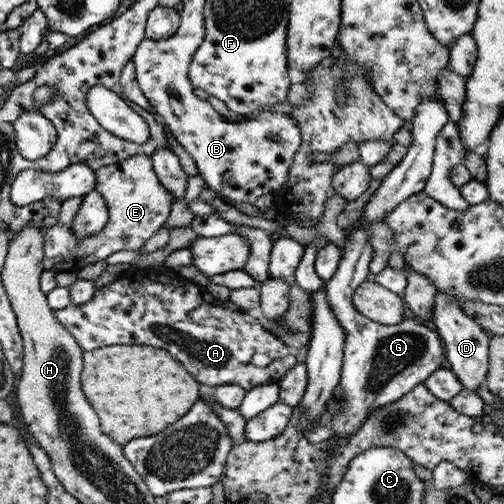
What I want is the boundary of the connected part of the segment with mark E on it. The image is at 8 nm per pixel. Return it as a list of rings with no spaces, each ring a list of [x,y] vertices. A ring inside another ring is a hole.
[[[140,153],[114,164],[101,166],[95,173],[95,190],[109,205],[109,222],[99,234],[77,236],[73,234],[72,224],[77,210],[81,208],[83,197],[74,197],[62,202],[57,223],[49,229],[45,228],[46,271],[77,271],[88,264],[104,260],[115,252],[138,250],[144,247],[148,238],[165,226],[175,196],[161,183],[150,155]]]

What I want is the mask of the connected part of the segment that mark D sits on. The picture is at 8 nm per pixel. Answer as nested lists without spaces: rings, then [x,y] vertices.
[[[437,293],[433,306],[434,330],[444,340],[445,358],[450,363],[450,370],[466,390],[476,393],[479,386],[485,384],[489,366],[489,340],[482,327],[476,324],[446,293]]]

